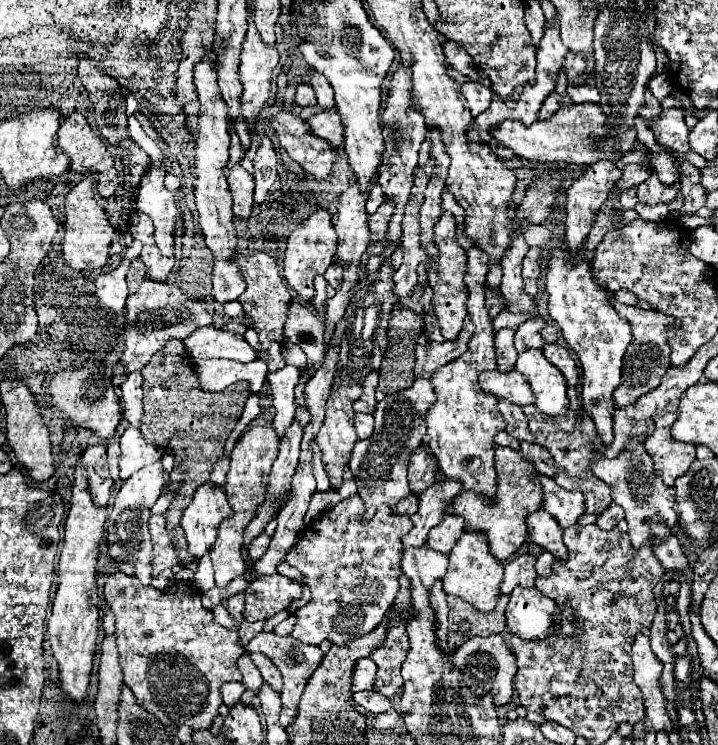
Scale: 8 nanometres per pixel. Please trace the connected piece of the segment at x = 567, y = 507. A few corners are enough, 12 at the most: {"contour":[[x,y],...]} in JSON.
{"contour":[[536,475],[544,489],[544,509],[562,529],[586,511],[580,491],[566,491]]}

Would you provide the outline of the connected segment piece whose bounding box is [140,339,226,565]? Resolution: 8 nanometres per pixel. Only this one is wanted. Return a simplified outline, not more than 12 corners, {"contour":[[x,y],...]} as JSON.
{"contour":[[182,341],[142,369],[142,437],[186,479],[164,513],[179,564],[180,515],[226,443],[226,391],[206,393]]}

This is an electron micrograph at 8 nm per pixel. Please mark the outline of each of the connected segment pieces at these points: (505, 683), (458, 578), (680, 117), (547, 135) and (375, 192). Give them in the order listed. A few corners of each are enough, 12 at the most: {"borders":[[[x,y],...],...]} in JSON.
{"borders":[[[502,635],[468,639],[452,661],[474,695],[510,701],[516,657]],[[462,533],[444,591],[492,611],[502,563],[482,533]],[[678,109],[662,111],[656,141],[688,153],[688,127]],[[572,103],[530,127],[490,129],[500,147],[556,167],[612,159],[596,103]],[[376,183],[368,195],[366,211],[374,213],[384,199],[382,187]]]}

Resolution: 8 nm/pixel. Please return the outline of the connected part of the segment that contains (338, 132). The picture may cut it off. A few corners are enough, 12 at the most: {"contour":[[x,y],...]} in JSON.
{"contour":[[336,109],[308,119],[316,137],[328,137],[332,147],[342,143],[344,125]]}

